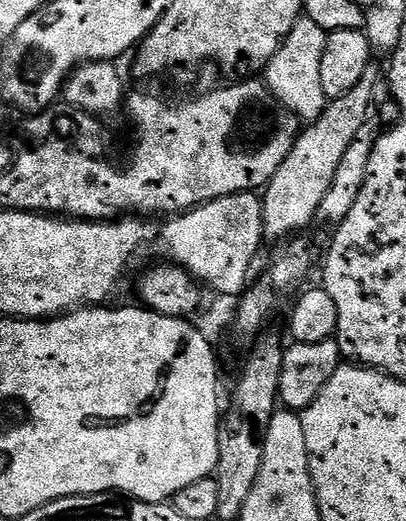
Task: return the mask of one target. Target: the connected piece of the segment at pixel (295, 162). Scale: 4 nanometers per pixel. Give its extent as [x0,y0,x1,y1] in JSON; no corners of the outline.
[262,63,379,241]

